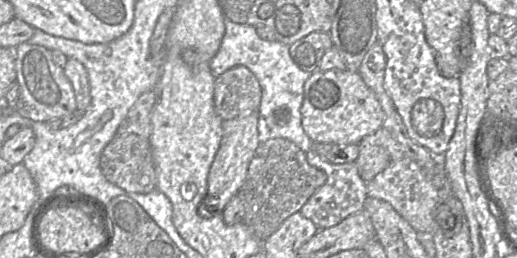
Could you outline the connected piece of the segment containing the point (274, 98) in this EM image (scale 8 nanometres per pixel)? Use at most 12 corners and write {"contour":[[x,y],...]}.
{"contour":[[225,19],[210,62],[217,77],[248,68],[261,87],[259,142],[302,151],[304,84],[289,46]]}

